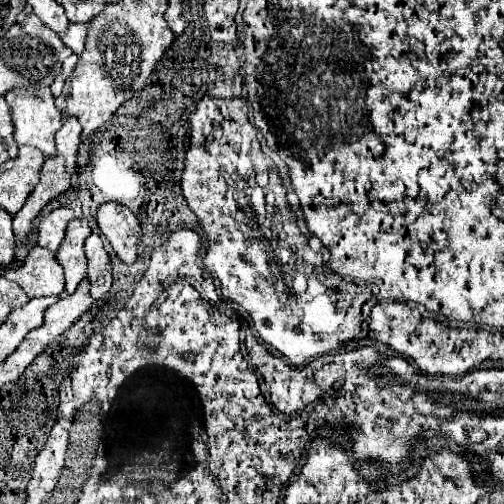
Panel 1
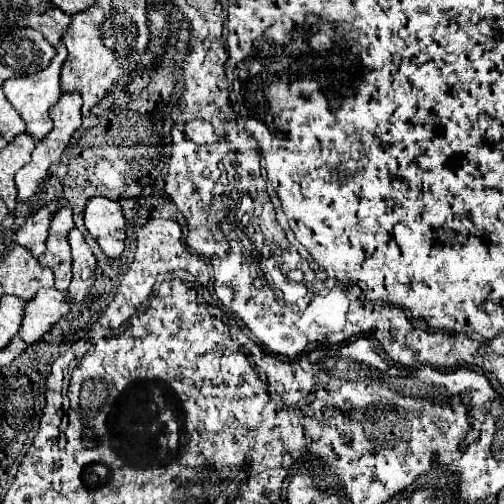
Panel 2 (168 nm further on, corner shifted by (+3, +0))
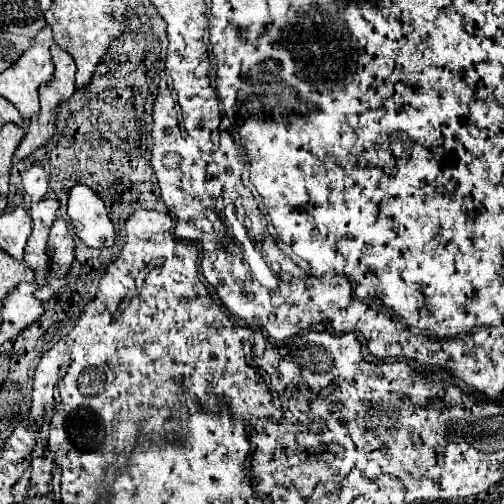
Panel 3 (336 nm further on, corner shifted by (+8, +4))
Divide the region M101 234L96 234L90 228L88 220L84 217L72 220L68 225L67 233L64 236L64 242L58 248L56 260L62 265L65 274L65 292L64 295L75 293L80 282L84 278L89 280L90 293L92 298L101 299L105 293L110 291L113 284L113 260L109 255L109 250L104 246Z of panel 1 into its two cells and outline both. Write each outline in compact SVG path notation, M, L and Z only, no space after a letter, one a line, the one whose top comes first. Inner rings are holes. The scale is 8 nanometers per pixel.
M80 217L72 220L68 225L64 242L55 254L65 274L64 295L75 293L80 282L87 278L88 259L84 251L84 242L91 233L93 230L86 218Z
M91 233L84 242L84 251L88 259L87 279L92 298L101 299L110 291L113 284L113 260L104 246L101 234Z

